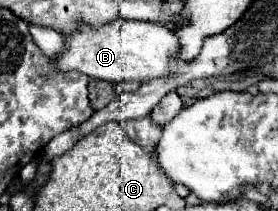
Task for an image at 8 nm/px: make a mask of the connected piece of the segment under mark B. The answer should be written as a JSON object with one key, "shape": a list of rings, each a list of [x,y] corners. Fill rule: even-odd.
{"shape":[[[120,17],[116,21],[100,25],[98,29],[82,25],[82,31],[74,31],[74,35],[68,35],[66,53],[58,57],[54,63],[58,71],[64,73],[78,71],[92,79],[114,83],[120,81],[150,83],[154,79],[172,75],[172,65],[176,63],[180,49],[182,49],[180,39],[174,31],[170,31],[170,27]]]}

